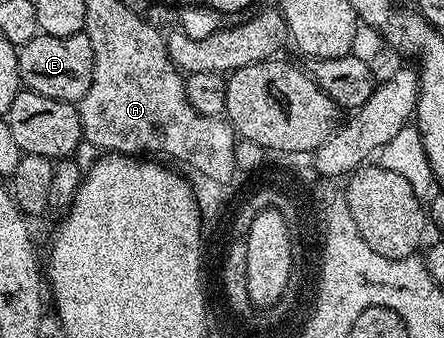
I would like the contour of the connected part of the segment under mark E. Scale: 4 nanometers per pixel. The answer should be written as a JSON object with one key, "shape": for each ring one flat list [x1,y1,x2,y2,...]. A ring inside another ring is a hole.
{"shape":[[38,32,34,38,27,40,27,44,23,44,17,51,17,63,19,64,19,72,21,73,21,85,26,90,34,90,43,96,51,96,51,100,63,100,64,102,78,103,83,96,87,96,87,88,91,88,91,80,93,79,93,53,91,52,91,40,83,32,75,36,51,36,50,34,42,34]]}

